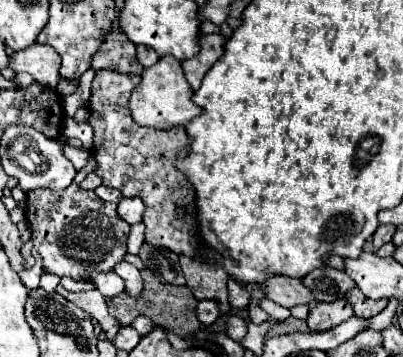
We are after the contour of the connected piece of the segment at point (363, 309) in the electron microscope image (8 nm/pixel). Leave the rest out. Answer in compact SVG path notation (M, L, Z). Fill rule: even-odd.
M357 288L349 290L349 294L345 294L345 298L351 302L355 314L361 316L361 318L371 318L371 316L379 314L387 306L385 298L383 300L371 300L371 298L363 296L361 290L357 290Z

